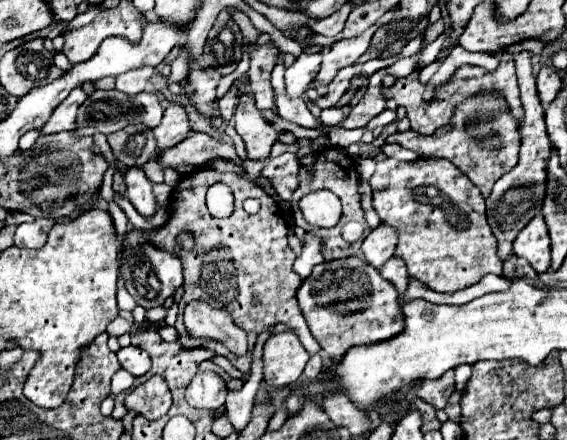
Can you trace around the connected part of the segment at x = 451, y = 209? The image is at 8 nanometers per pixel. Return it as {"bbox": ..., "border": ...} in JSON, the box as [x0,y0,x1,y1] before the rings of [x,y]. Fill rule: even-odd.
{"bbox":[369,158,503,292],"border":[[[387,158],[377,164],[369,180],[373,190],[373,208],[381,220],[399,232],[395,254],[407,262],[409,276],[421,280],[435,292],[455,292],[477,284],[485,274],[503,274],[503,260],[497,256],[497,240],[485,216],[485,200],[471,180],[461,174],[449,160],[429,158],[419,162],[403,162]]]}

